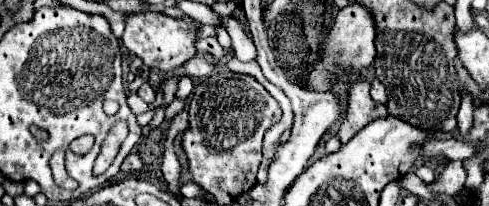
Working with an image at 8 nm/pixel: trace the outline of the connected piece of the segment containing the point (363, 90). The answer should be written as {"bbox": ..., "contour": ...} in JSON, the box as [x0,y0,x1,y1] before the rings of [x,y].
{"bbox":[337,80,387,144],"contour":[[[357,80],[351,82],[347,90],[347,112],[341,122],[341,128],[337,132],[339,140],[345,144],[349,142],[361,128],[365,128],[369,122],[387,116],[387,108],[379,102],[371,102],[369,96],[369,82]]]}

